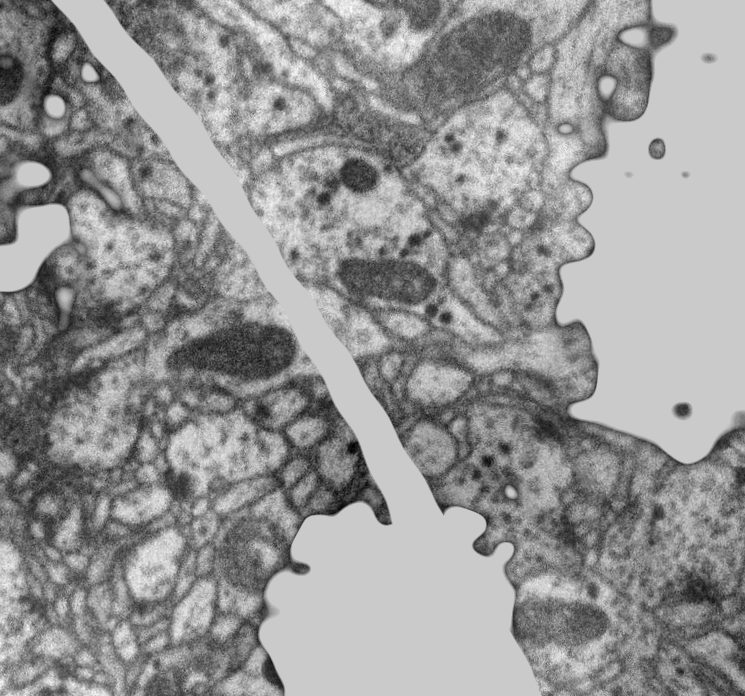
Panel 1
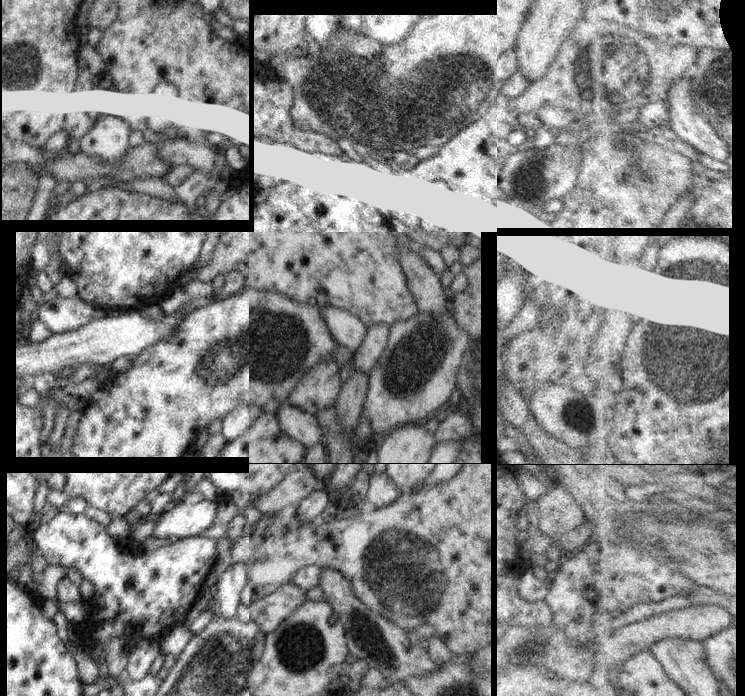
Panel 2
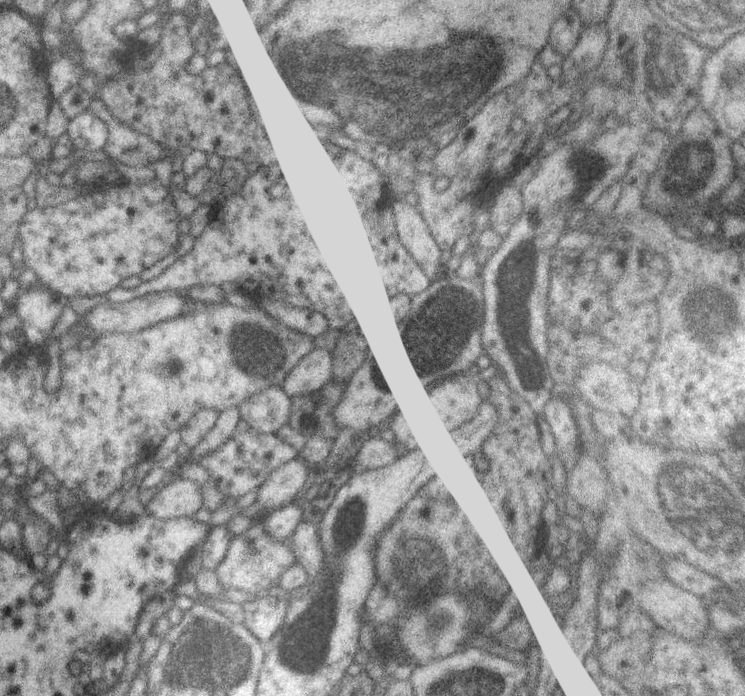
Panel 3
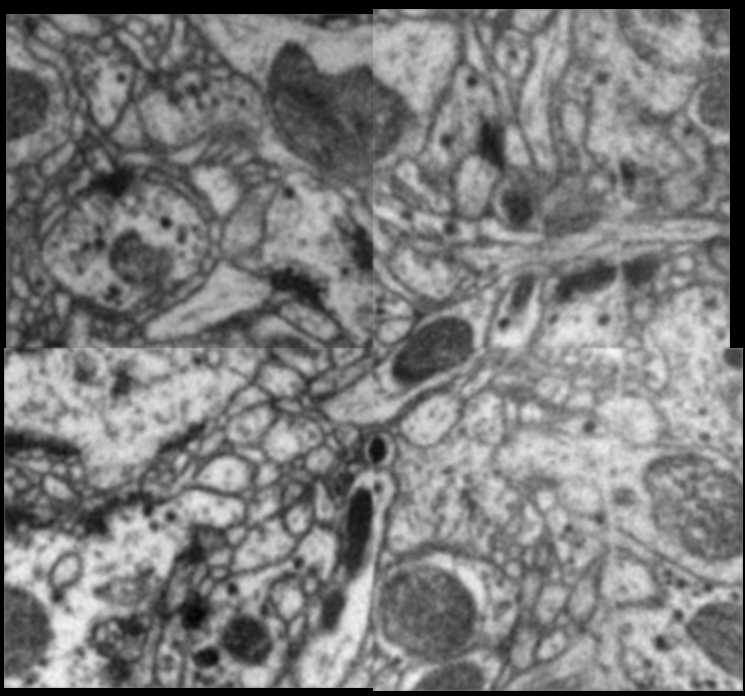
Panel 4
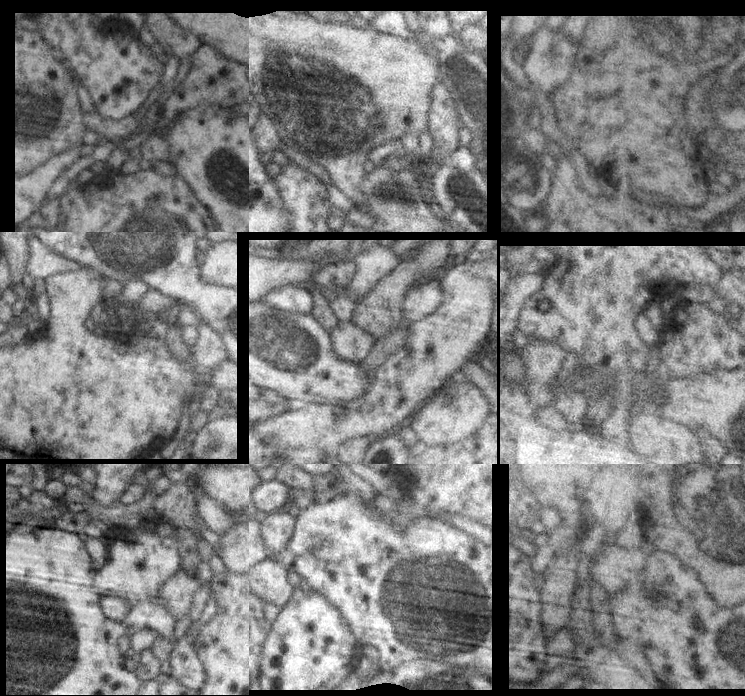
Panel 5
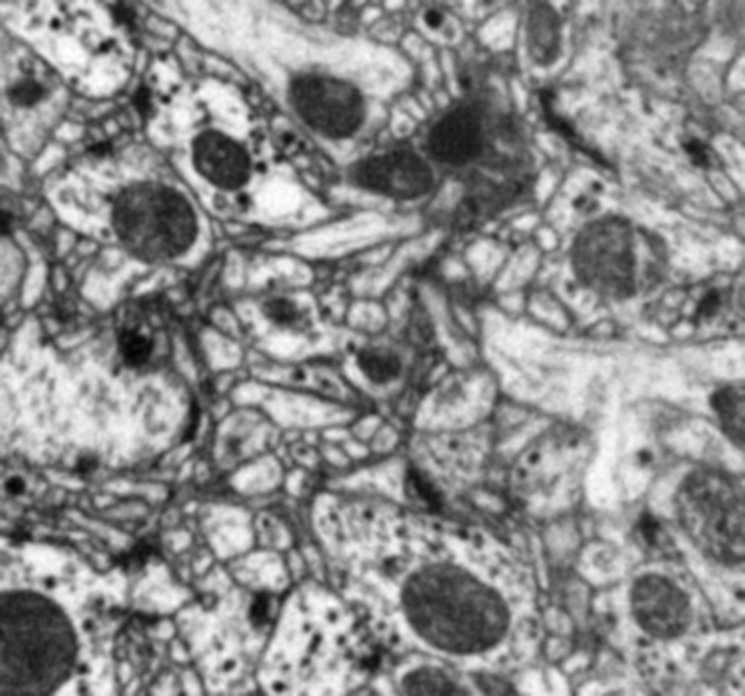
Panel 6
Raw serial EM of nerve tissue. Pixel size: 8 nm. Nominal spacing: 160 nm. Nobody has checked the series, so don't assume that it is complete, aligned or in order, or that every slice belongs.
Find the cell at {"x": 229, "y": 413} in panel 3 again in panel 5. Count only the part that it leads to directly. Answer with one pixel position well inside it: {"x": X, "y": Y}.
{"x": 227, "y": 441}

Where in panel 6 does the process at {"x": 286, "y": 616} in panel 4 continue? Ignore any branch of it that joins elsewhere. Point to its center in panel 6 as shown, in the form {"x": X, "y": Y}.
{"x": 263, "y": 572}

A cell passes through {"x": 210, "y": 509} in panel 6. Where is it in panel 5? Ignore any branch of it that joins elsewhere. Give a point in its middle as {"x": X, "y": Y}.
{"x": 245, "y": 547}

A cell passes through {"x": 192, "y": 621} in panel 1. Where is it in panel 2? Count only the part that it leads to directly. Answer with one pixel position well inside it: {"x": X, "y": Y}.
{"x": 231, "y": 582}

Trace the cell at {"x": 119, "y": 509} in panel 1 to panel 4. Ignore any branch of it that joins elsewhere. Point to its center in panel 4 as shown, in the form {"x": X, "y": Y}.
{"x": 223, "y": 472}

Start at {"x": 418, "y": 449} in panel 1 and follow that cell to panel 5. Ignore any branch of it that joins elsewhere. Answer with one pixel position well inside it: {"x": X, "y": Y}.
{"x": 457, "y": 409}

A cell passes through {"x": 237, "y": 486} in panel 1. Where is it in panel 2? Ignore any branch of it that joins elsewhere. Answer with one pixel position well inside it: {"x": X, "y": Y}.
{"x": 296, "y": 486}

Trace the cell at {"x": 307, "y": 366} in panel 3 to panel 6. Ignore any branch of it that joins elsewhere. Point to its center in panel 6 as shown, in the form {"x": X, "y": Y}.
{"x": 369, "y": 316}

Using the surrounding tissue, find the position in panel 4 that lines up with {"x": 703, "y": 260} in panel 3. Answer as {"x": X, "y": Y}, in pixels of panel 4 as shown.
{"x": 685, "y": 280}

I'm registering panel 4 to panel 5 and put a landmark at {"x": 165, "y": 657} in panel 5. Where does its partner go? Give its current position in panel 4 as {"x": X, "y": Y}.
{"x": 155, "y": 649}

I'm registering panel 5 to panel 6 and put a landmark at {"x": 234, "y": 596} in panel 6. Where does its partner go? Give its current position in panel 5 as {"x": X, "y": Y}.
{"x": 243, "y": 604}

